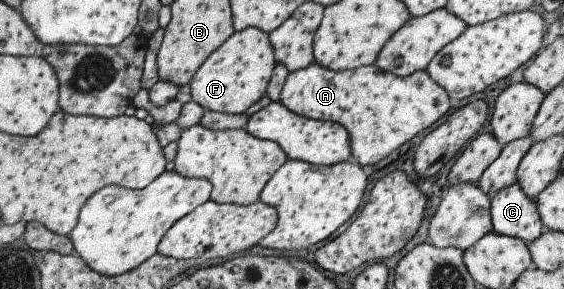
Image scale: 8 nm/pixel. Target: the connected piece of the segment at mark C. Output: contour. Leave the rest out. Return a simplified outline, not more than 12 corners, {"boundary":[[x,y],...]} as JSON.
{"boundary":[[517,182],[492,197],[493,232],[535,241],[546,229]]}

